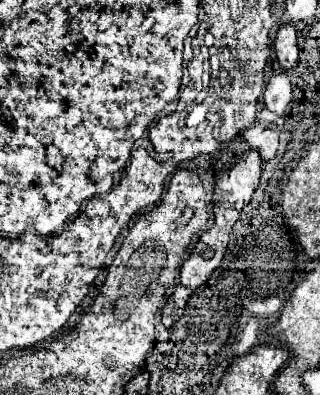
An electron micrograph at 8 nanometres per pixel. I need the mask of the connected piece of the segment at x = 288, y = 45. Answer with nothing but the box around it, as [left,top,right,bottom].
[274,24,298,70]

